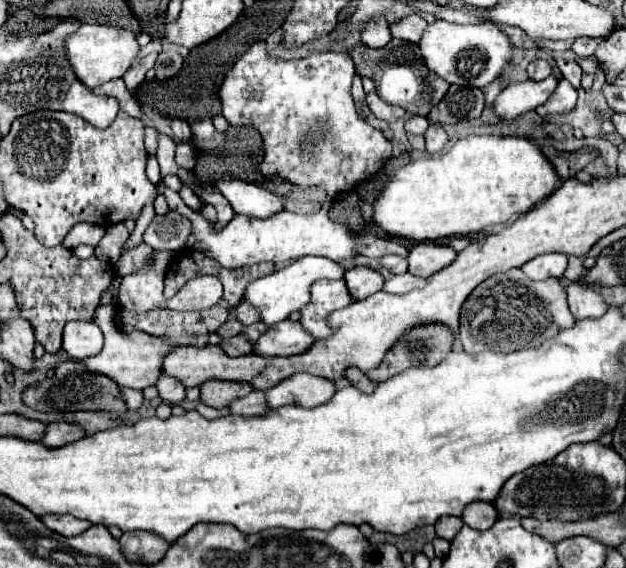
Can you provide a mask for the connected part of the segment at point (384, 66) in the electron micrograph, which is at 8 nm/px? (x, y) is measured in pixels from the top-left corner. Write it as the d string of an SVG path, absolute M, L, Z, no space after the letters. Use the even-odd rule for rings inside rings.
M391 39L381 49L371 49L365 43L357 43L351 49L347 49L347 53L351 55L357 73L361 77L373 79L377 95L383 101L387 101L391 105L399 105L409 113L427 115L431 111L431 107L435 107L449 89L449 83L425 65L417 43L409 43L403 39Z

